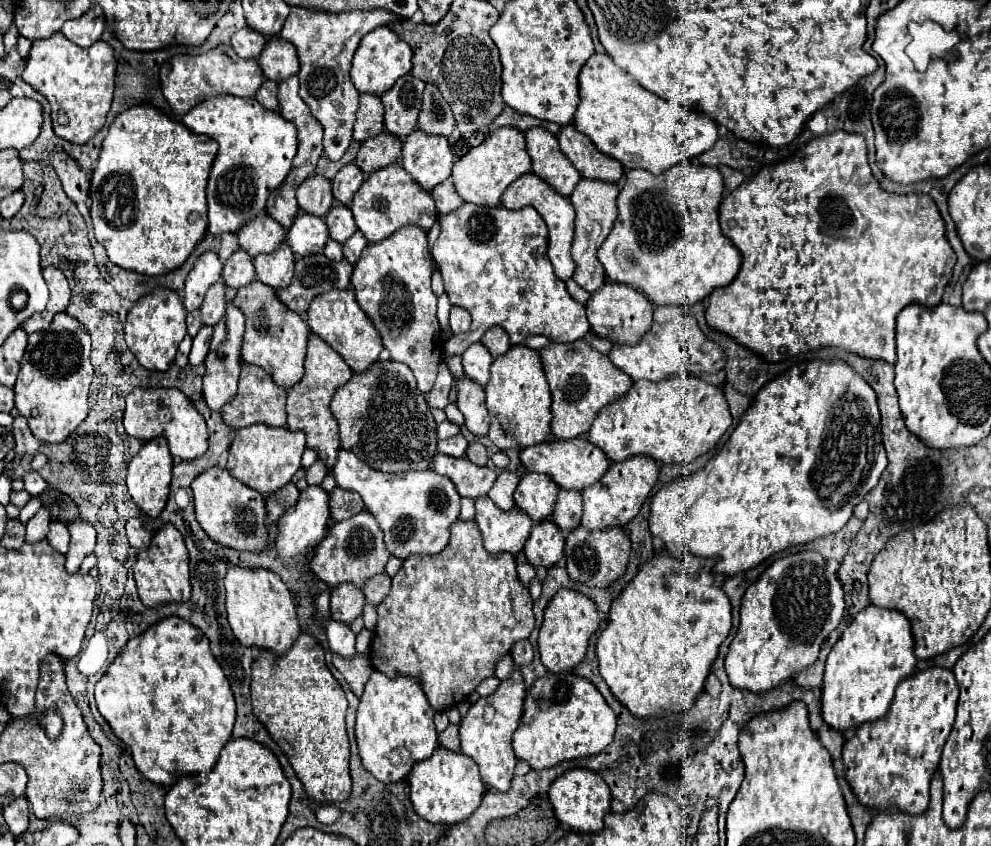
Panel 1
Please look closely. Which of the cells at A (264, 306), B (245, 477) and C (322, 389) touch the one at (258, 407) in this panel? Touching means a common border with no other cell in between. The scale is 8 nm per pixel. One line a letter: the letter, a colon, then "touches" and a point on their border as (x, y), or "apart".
A: touches (266, 374)
B: touches (260, 423)
C: touches (286, 409)

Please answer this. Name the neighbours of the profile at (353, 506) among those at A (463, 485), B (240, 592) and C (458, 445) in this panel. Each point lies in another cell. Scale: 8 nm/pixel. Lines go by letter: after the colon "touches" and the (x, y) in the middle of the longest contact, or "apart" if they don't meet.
A: apart
B: apart
C: apart

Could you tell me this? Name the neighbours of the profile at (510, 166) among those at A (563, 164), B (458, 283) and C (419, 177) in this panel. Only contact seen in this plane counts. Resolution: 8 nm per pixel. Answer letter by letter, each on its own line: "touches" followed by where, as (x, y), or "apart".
A: touches (527, 152)
B: touches (481, 204)
C: touches (452, 168)

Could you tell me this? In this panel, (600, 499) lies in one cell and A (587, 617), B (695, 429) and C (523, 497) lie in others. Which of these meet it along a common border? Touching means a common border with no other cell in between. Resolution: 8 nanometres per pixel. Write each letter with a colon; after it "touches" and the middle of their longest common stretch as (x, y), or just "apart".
A: apart
B: touches (637, 456)
C: apart

